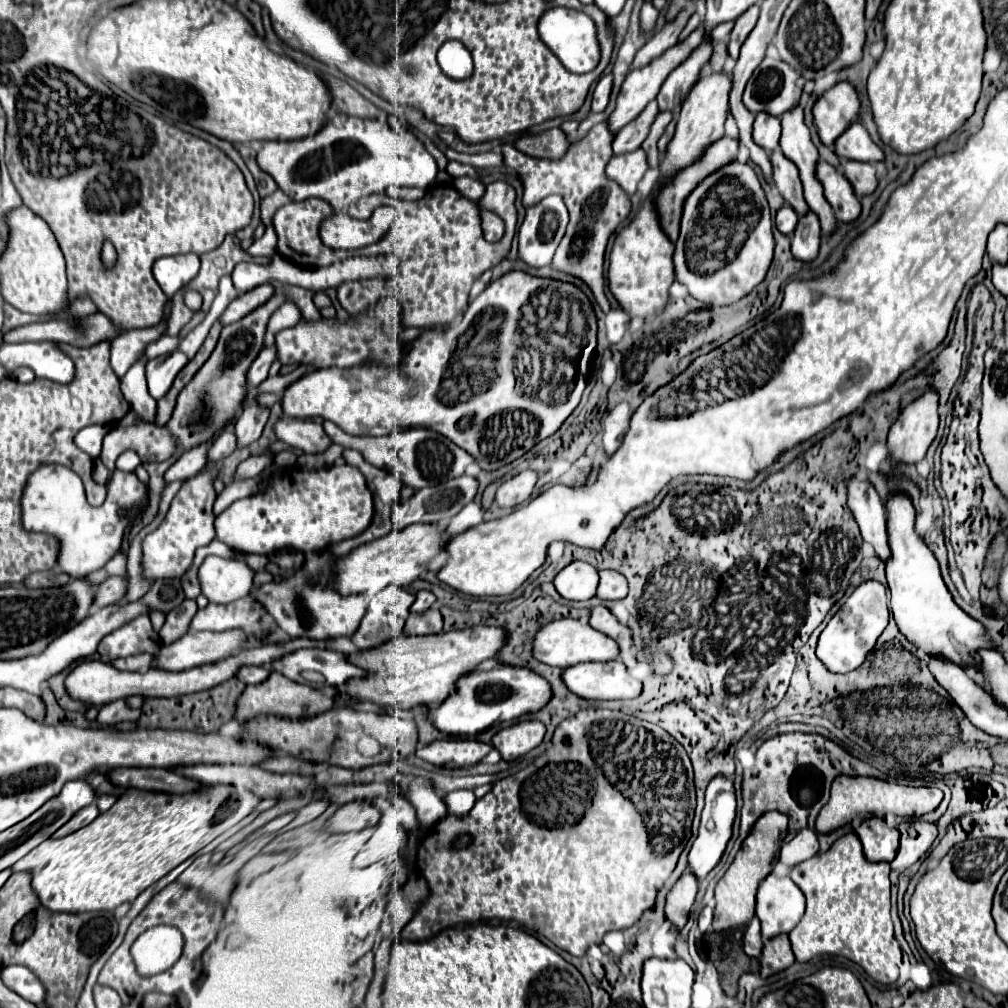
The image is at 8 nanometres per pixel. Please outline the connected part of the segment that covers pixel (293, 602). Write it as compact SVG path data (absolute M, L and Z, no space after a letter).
M316 552L308 558L304 568L294 574L288 580L282 582L270 582L254 588L250 596L260 602L268 614L276 620L276 624L290 636L290 638L312 638L312 640L328 640L328 638L338 638L338 636L350 636L358 630L366 608L368 608L368 598L364 594L354 594L352 598L340 598L340 594L330 592L330 590L308 590L308 586L300 586L308 574L316 574L316 570L324 570L324 566L332 566L332 554L328 552Z

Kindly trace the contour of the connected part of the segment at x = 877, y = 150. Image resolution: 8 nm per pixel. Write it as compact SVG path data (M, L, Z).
M854 122L854 126L848 128L848 134L840 136L840 142L836 142L836 154L844 160L860 160L872 164L884 160L882 148L872 142L860 122Z

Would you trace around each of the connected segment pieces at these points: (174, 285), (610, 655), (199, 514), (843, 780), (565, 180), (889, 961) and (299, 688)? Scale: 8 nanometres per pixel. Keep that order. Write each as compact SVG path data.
M198 254L166 256L154 262L154 278L160 284L160 288L172 298L198 274L198 268L200 268Z
M560 618L544 624L536 632L532 640L532 656L542 664L558 666L558 668L568 668L578 662L606 662L606 660L616 660L616 642L592 630L588 622L576 618Z
M204 472L188 478L178 494L172 500L172 506L162 520L162 524L150 532L144 542L142 542L142 568L144 568L144 578L148 584L154 584L158 580L166 578L178 578L182 576L194 558L196 548L210 544L216 534L214 534L214 514L212 514L212 504L216 500L216 492L212 488L216 472Z
M838 776L832 782L828 804L820 810L820 814L816 818L816 830L826 834L834 828L840 828L840 826L852 822L857 817L882 817L888 812L892 812L896 816L922 816L922 814L928 814L934 808L938 808L940 802L942 802L942 790L938 790L938 788L898 786L898 784L868 776Z
M600 122L588 132L588 136L574 142L568 148L566 156L560 160L538 160L538 158L522 154L512 144L502 146L504 164L522 176L524 208L536 206L542 198L546 198L550 194L558 194L564 198L564 204L570 212L570 222L568 222L566 234L558 246L558 250L554 254L552 268L582 280L592 290L602 312L610 310L610 302L604 294L604 272L602 272L604 250L606 250L610 234L618 228L620 222L626 220L626 216L630 214L630 208L632 208L630 196L624 194L624 190L614 180L610 180L604 172L608 160L614 154L612 140L614 140L614 136L612 136L608 122Z
M848 832L838 838L826 852L794 864L788 876L806 896L806 914L790 932L792 950L798 962L808 962L818 954L838 954L860 964L868 972L868 976L880 984L896 982L902 962L902 950L898 940L894 938L894 926L890 918L890 863L868 862L864 858L858 836L854 832Z
M272 672L268 676L268 680L264 680L260 686L246 686L244 694L238 700L236 720L246 722L248 718L254 718L254 716L260 716L260 714L276 714L276 716L282 716L282 718L302 718L306 714L312 716L312 714L326 712L332 706L334 706L334 700L324 696L320 690L316 690L312 686L298 684L298 682L286 678L280 672Z

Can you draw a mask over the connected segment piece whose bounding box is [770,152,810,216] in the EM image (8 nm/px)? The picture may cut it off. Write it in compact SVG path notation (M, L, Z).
M774 152L772 154L772 178L774 178L774 184L778 188L778 192L782 194L782 198L794 208L794 212L798 216L804 216L808 214L808 204L804 202L804 194L802 194L802 182L798 178L798 170L796 166L784 158L782 152Z

